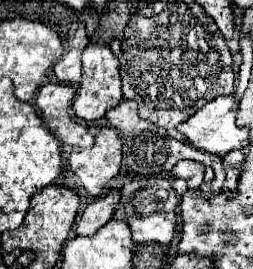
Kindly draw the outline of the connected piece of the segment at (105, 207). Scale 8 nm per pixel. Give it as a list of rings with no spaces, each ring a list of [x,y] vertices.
[[[109,190],[107,196],[95,200],[93,204],[89,204],[85,208],[85,212],[83,212],[83,216],[81,216],[75,232],[79,236],[89,236],[89,234],[97,232],[101,226],[105,226],[111,220],[111,216],[113,216],[119,200],[121,200],[121,192],[119,190]]]

